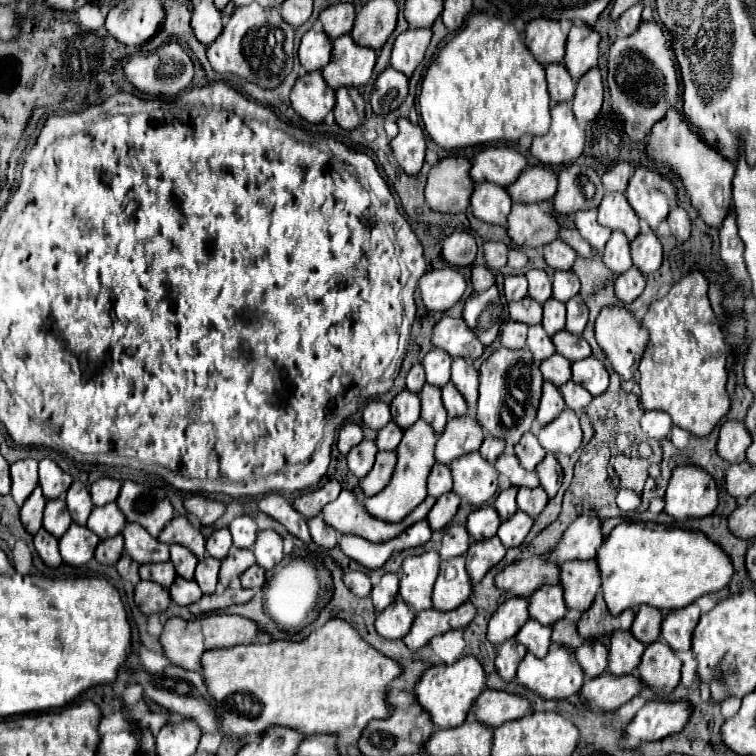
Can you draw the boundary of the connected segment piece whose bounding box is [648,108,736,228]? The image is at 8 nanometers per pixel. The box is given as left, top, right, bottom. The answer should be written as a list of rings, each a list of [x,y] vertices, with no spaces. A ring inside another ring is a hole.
[[[670,108],[668,114],[654,124],[652,136],[648,140],[648,154],[654,162],[666,162],[668,166],[672,166],[680,174],[692,206],[698,210],[700,218],[710,228],[722,228],[722,222],[732,208],[732,178],[736,166],[726,160],[716,148],[710,148],[698,134],[690,132],[688,124],[674,108]]]

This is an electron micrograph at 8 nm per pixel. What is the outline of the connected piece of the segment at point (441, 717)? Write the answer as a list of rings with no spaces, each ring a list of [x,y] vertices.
[[[464,656],[454,664],[438,664],[428,668],[418,686],[414,688],[418,702],[422,704],[424,710],[430,712],[434,726],[438,728],[454,728],[460,726],[462,722],[466,722],[472,706],[474,706],[474,698],[478,698],[478,694],[482,694],[482,690],[486,690],[486,672],[480,664],[480,660],[476,656]]]

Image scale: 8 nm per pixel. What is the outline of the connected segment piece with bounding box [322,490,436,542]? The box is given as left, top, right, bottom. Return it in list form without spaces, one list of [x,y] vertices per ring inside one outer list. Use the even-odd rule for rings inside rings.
[[[342,490],[334,502],[324,506],[322,516],[324,516],[326,524],[330,524],[332,528],[336,528],[342,534],[358,534],[370,542],[382,542],[382,540],[390,540],[390,538],[398,536],[414,522],[424,520],[428,516],[430,508],[434,506],[434,502],[436,502],[436,498],[428,496],[402,522],[390,524],[390,522],[382,522],[382,520],[374,518],[372,514],[366,514],[366,508],[362,506],[362,502],[354,494],[354,490]]]

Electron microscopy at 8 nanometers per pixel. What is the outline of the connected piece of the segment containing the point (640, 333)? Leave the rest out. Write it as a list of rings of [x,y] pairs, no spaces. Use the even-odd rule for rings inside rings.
[[[606,306],[596,318],[596,340],[608,360],[612,362],[612,368],[622,378],[632,378],[632,374],[638,368],[638,362],[642,360],[642,350],[646,350],[646,342],[650,340],[648,330],[634,318],[634,314],[626,306]]]

